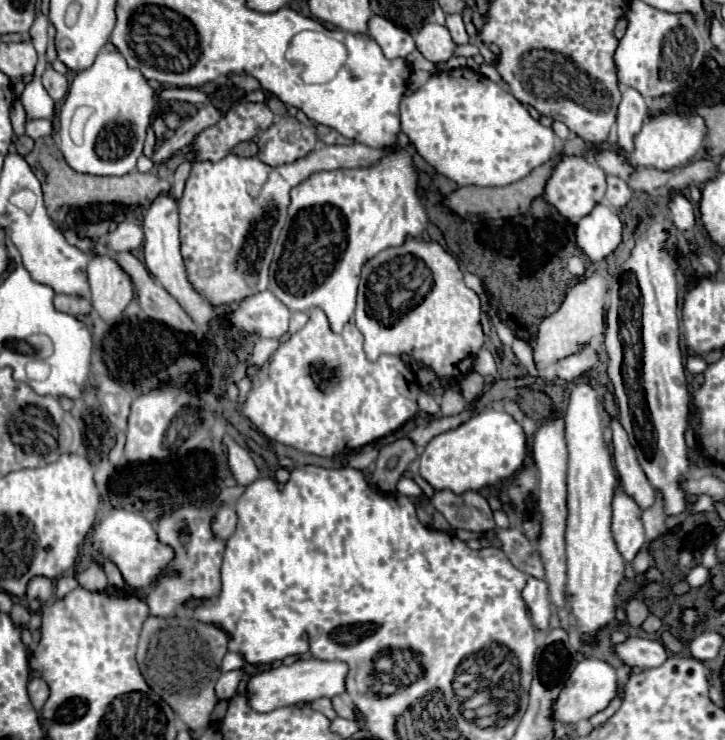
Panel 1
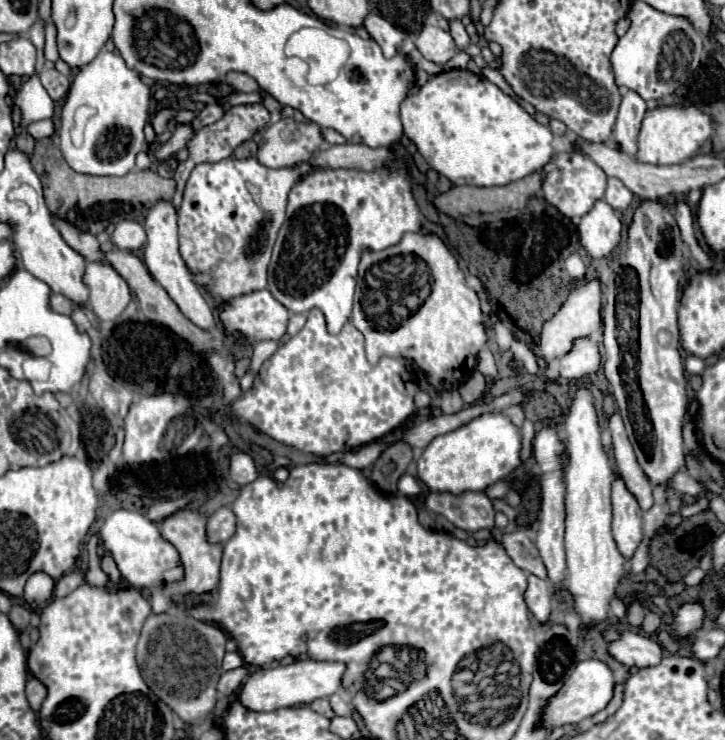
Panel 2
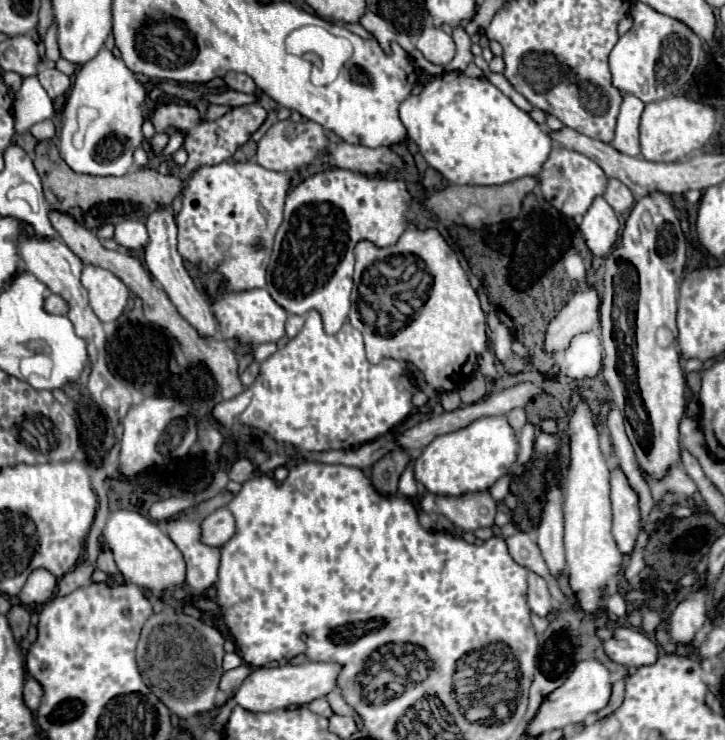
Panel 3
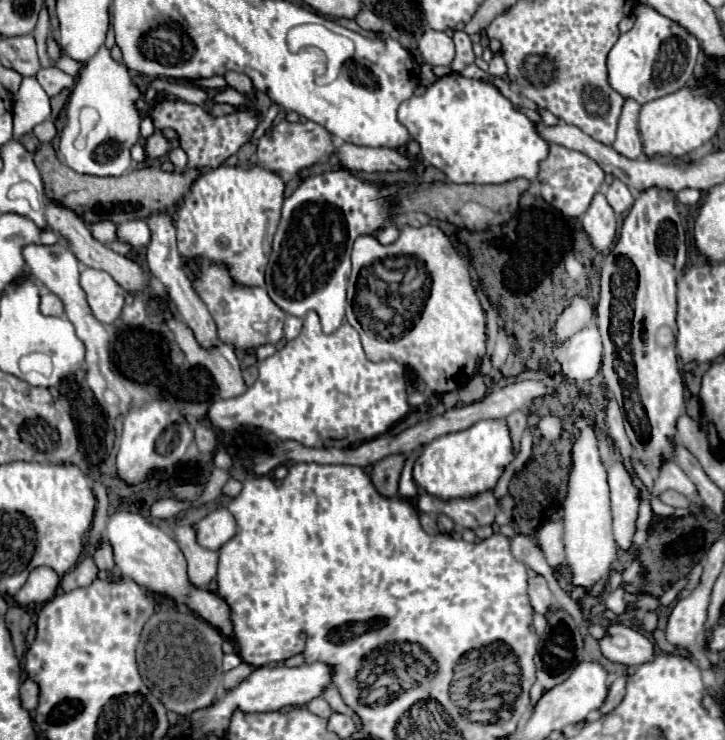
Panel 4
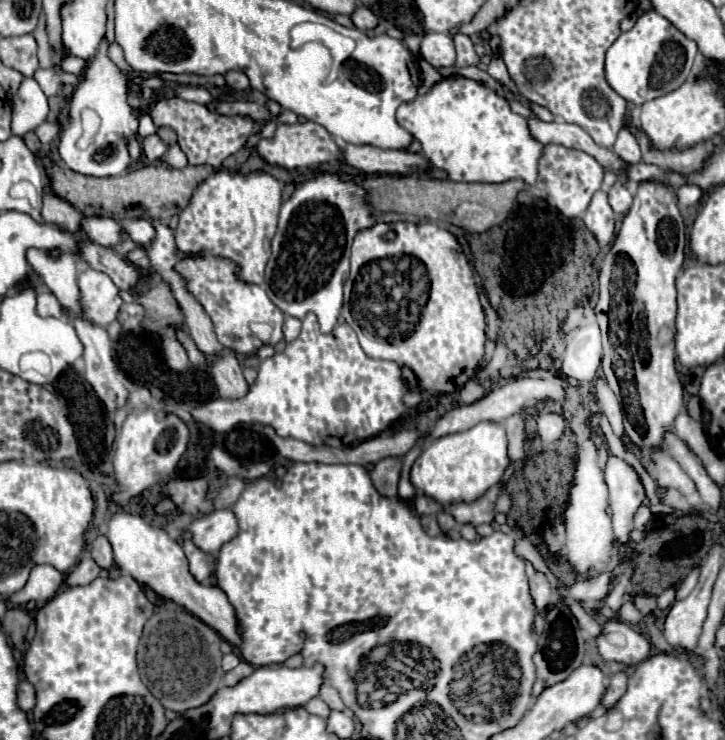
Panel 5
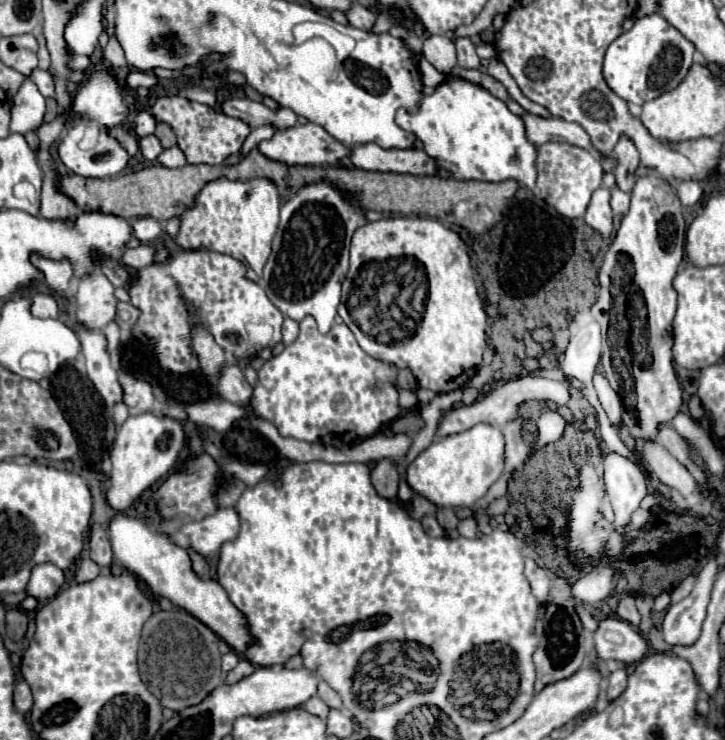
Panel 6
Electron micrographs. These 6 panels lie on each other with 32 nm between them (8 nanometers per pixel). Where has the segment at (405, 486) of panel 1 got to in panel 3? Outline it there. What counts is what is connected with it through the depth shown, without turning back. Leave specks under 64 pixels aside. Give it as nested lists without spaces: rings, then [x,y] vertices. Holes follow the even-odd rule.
[[[407,467],[404,470],[404,474],[400,476],[400,484],[398,484],[398,490],[408,496],[408,498],[414,498],[418,494],[418,484],[416,484],[416,478],[414,478],[413,467]]]

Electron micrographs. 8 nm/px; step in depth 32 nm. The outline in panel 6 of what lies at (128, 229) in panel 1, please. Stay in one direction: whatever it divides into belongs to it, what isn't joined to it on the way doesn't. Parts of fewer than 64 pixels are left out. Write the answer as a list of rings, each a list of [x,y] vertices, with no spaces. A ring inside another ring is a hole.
[[[134,218],[128,220],[128,224],[132,224],[132,236],[142,244],[154,242],[162,232],[162,224],[154,218]]]

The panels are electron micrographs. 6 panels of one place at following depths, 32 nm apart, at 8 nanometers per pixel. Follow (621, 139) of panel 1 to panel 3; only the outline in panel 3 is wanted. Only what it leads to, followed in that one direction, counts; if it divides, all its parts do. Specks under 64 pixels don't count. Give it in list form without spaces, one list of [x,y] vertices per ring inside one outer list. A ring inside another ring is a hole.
[[[624,94],[618,122],[616,122],[616,136],[614,136],[614,148],[628,156],[640,154],[640,142],[638,142],[638,128],[640,128],[640,116],[644,112],[644,102],[636,100],[636,96]]]

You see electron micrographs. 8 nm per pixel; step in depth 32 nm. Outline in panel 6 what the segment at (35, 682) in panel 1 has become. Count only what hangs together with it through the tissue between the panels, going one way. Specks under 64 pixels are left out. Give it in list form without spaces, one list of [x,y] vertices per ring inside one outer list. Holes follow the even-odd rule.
[[[24,680],[16,684],[16,690],[14,690],[14,706],[22,714],[28,714],[32,710],[32,688],[28,688],[28,684]]]

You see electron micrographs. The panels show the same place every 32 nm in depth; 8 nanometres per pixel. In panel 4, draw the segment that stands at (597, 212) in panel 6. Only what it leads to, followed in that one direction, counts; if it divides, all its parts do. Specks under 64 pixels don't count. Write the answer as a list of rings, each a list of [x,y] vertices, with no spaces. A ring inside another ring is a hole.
[[[604,194],[594,196],[590,208],[586,210],[586,214],[582,218],[582,228],[588,234],[590,244],[598,254],[604,254],[612,248],[612,244],[616,240],[618,222],[616,222],[616,214],[614,214],[612,206],[606,202]]]

